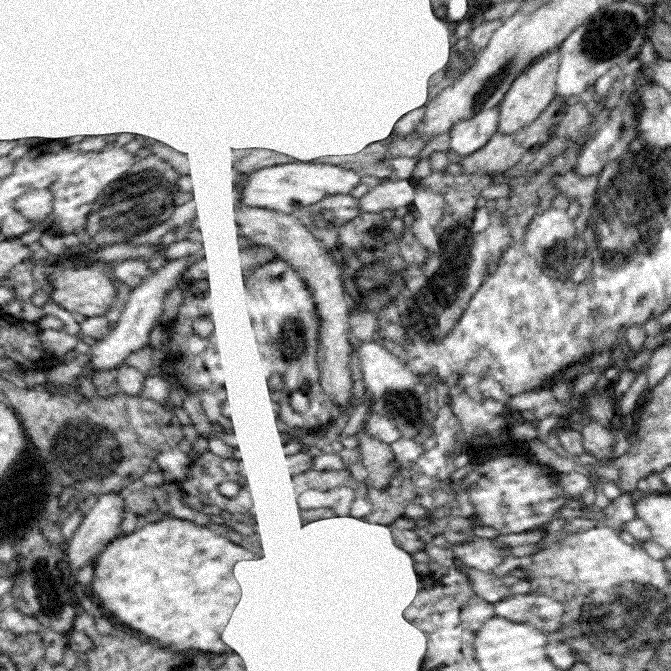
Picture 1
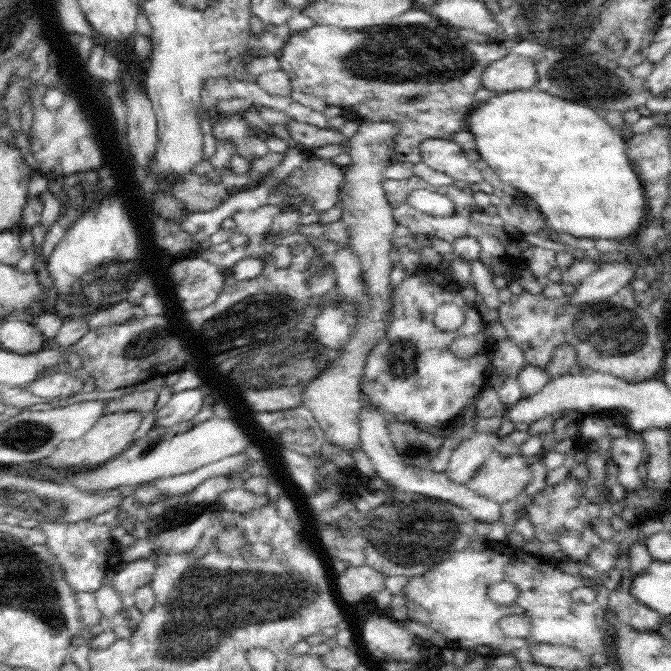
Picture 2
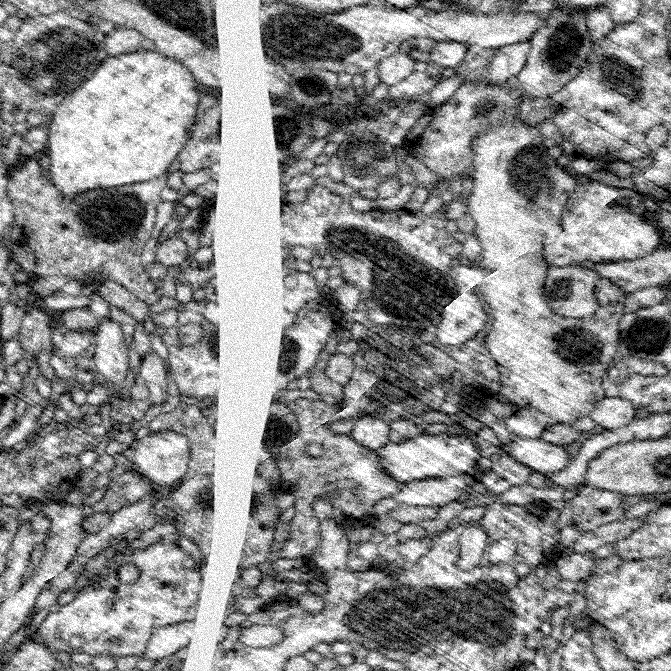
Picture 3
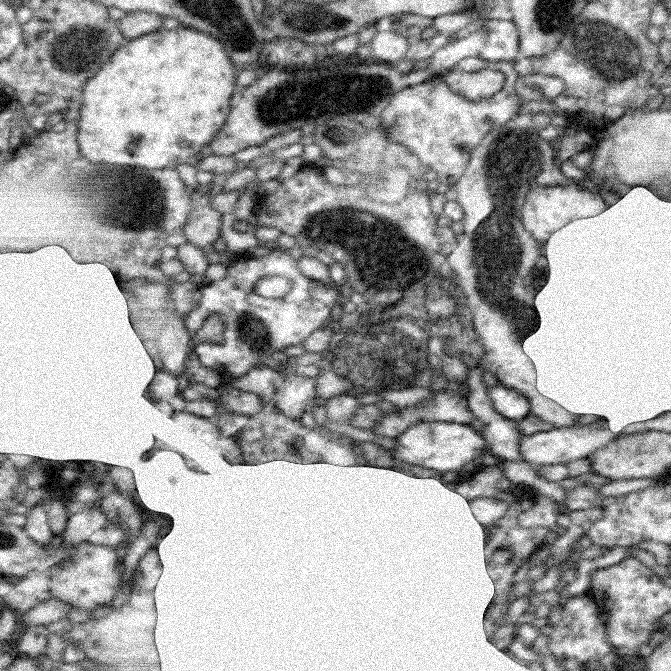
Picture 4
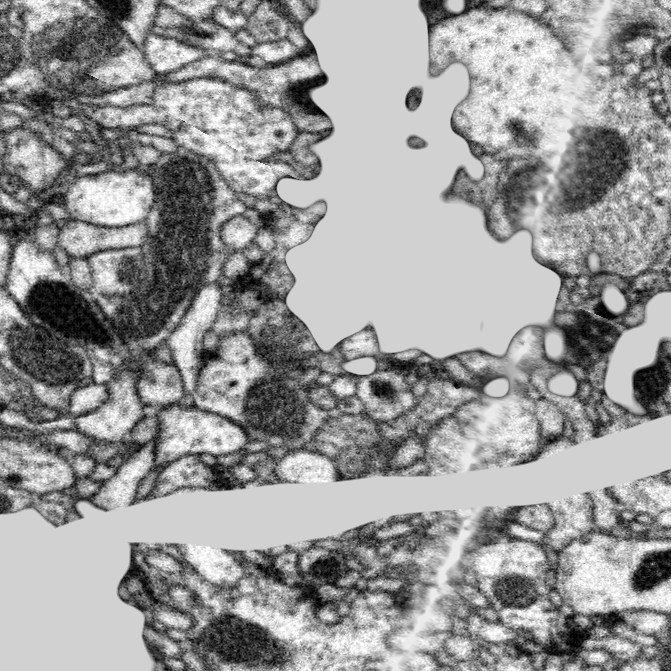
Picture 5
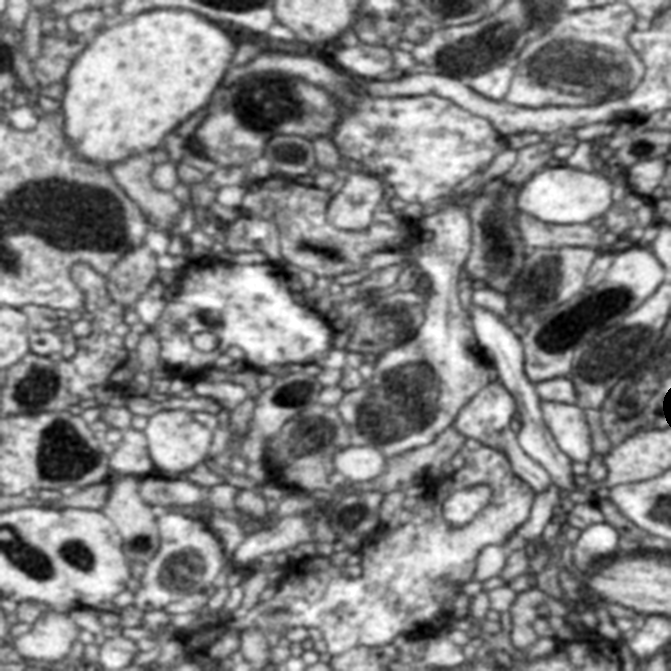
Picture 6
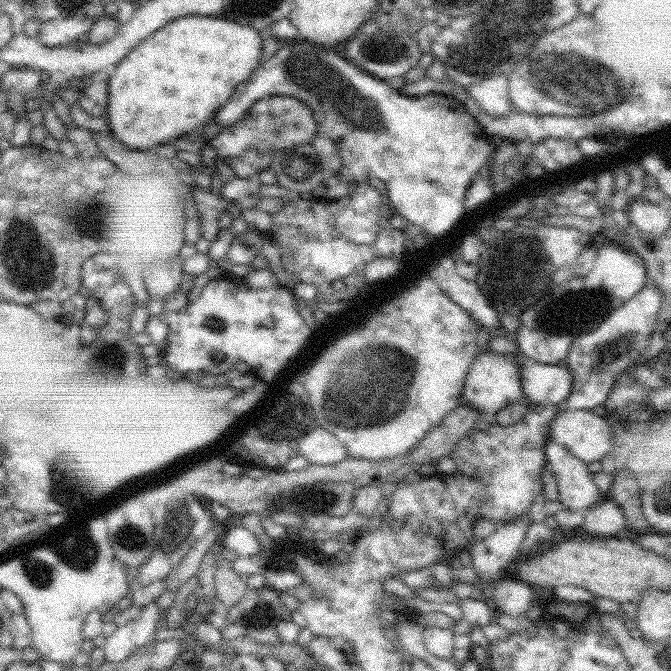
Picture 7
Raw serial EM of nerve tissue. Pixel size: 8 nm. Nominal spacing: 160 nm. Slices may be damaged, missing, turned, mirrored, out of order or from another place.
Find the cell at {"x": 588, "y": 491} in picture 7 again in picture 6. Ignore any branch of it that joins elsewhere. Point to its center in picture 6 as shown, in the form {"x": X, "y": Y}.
{"x": 535, "y": 441}

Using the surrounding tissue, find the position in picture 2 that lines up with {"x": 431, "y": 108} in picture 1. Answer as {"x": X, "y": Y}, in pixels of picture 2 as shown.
{"x": 195, "y": 462}

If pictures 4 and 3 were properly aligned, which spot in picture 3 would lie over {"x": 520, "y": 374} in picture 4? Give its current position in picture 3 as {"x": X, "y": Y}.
{"x": 536, "y": 382}

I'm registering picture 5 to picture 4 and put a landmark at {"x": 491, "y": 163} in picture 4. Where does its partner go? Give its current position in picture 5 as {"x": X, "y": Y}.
{"x": 208, "y": 180}

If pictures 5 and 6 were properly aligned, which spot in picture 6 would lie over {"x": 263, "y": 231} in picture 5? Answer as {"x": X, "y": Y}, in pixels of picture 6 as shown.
{"x": 422, "y": 240}

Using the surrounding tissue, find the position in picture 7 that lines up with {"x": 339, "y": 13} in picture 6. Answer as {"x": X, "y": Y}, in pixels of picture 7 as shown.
{"x": 350, "y": 17}

